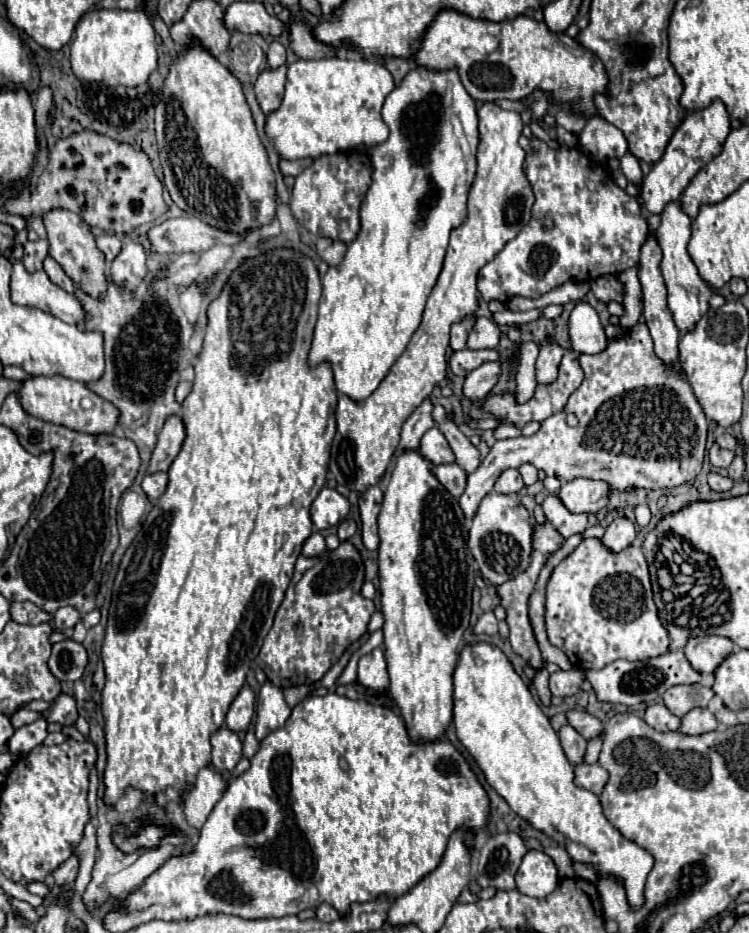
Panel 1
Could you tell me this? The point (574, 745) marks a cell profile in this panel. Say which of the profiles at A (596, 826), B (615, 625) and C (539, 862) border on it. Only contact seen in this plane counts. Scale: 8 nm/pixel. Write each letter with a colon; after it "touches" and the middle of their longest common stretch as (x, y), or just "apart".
A: touches (564, 751)
B: apart
C: apart

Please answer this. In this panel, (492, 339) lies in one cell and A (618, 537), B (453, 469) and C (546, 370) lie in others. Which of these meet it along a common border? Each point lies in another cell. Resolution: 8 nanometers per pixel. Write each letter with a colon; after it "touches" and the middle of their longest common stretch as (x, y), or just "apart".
A: apart
B: apart
C: apart

